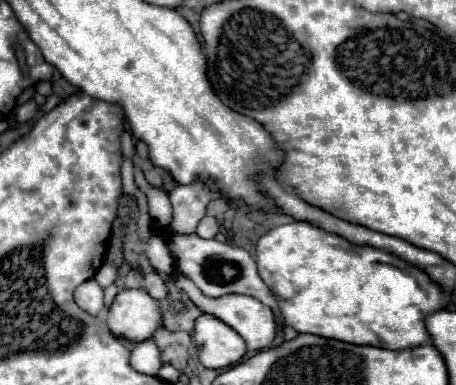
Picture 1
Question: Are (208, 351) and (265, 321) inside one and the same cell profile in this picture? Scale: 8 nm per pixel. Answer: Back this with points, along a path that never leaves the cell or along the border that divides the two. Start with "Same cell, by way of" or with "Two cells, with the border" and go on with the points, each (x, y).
Two cells, with the border (202, 313), (212, 314), (215, 318), (219, 318), (219, 320), (231, 326), (243, 338), (248, 351)

